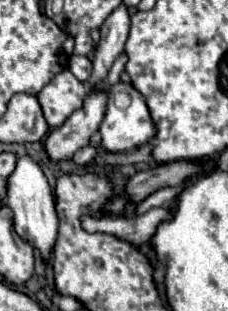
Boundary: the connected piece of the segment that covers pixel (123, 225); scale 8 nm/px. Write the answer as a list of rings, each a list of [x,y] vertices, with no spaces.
[[[164,206],[164,208],[152,208],[146,214],[138,216],[138,218],[94,218],[94,216],[82,216],[80,224],[86,232],[104,232],[104,234],[112,234],[124,242],[130,242],[134,246],[142,246],[152,234],[154,228],[170,218],[172,208]]]

